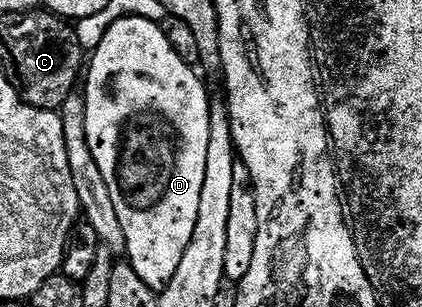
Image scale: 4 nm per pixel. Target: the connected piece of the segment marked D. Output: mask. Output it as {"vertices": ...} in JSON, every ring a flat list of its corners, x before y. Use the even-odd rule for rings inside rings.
{"vertices":[[126,16,114,22,91,54,86,65,85,85,82,85,86,139,110,189,122,231,126,231,126,261,143,283,155,291,164,290,174,279,198,221,210,142,211,107,210,95,196,78,196,72,180,58,174,47,170,47,157,22]]}

